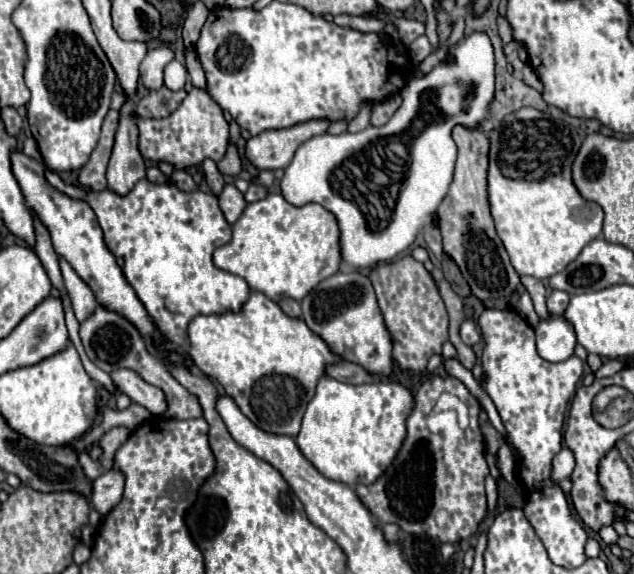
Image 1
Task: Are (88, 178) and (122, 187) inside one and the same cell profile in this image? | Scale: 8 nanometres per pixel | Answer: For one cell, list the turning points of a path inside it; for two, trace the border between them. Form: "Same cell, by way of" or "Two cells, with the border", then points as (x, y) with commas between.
Two cells, with the border (107, 189), (106, 169), (109, 160), (111, 159), (113, 146), (116, 140), (116, 133), (120, 124), (120, 111)

